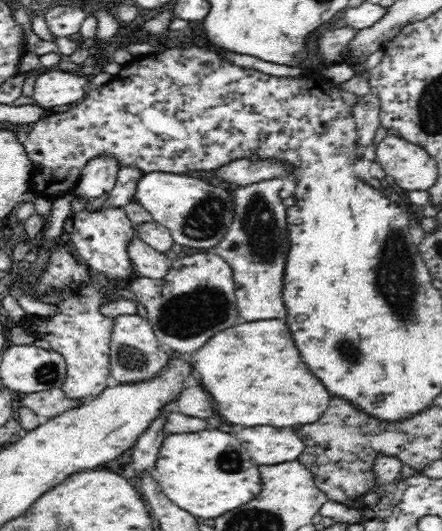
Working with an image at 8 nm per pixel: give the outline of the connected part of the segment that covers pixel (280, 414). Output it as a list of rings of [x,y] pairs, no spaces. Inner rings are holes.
[[[281,319],[241,322],[237,326],[217,332],[199,352],[191,353],[191,364],[197,378],[201,380],[202,388],[217,402],[217,412],[227,422],[231,422],[231,426],[269,424],[277,428],[287,428],[295,424],[313,424],[325,414],[331,400],[327,388],[309,372],[309,368],[301,360],[288,324]]]

